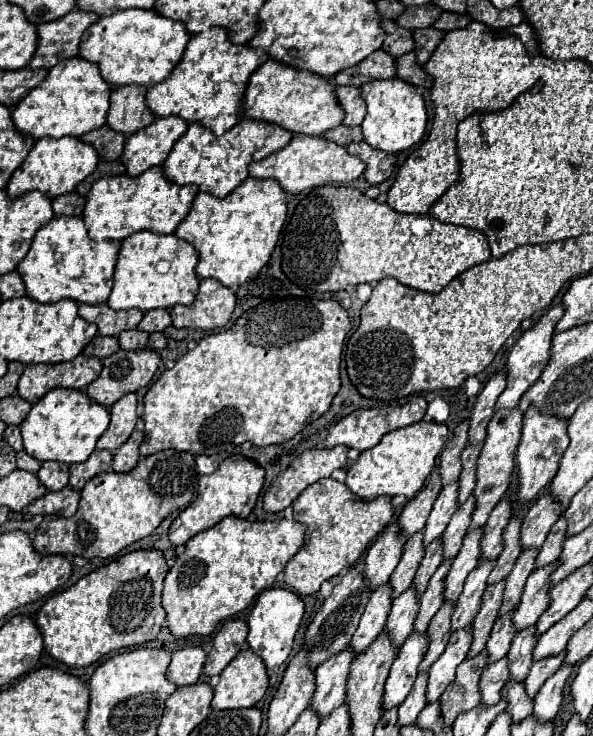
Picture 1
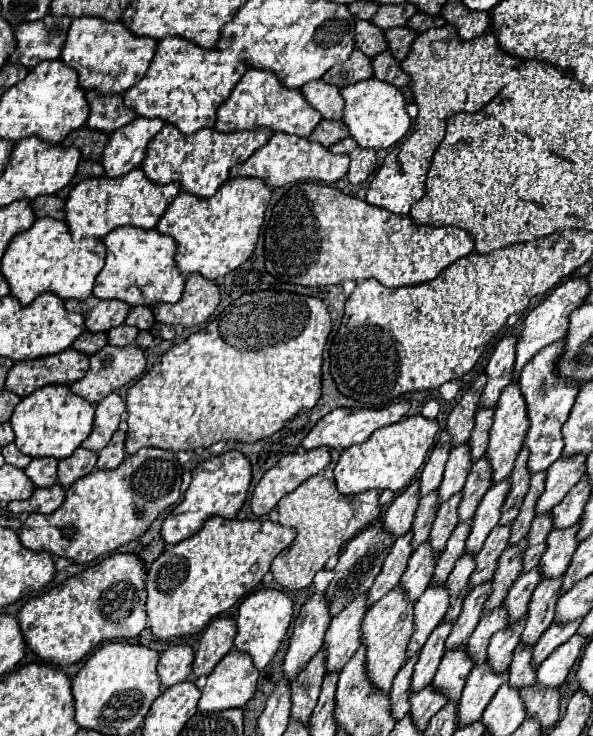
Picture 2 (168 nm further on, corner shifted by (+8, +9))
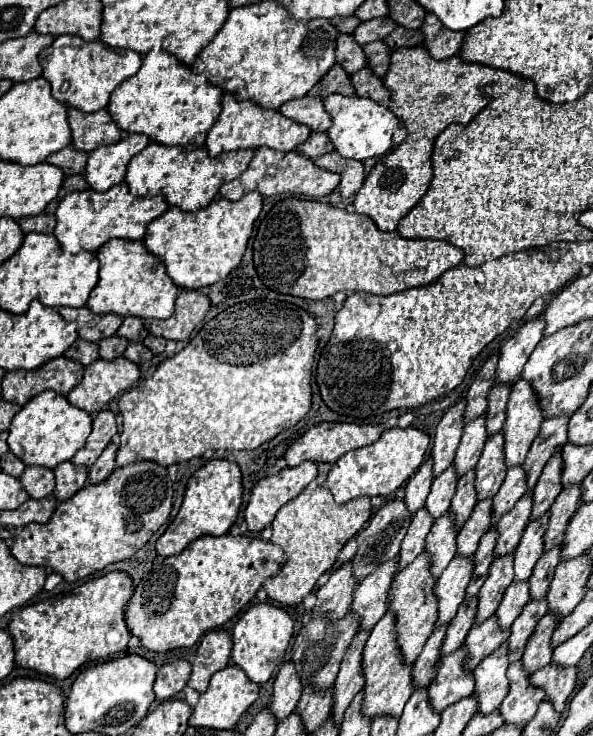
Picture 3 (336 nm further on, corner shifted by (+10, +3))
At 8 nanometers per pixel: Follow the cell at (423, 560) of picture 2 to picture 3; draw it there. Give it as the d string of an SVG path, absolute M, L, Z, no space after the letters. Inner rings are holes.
M445 512L445 516L437 518L433 524L429 536L427 536L427 546L425 550L431 554L431 574L435 578L441 576L441 570L453 560L457 552L457 526L453 526L453 514Z

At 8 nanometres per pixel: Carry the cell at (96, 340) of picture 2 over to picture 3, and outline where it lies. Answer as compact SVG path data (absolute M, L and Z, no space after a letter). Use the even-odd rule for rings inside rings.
M77 340L73 342L73 346L63 354L65 358L71 358L83 366L89 366L91 362L99 360L99 346L93 342L85 342L85 340Z

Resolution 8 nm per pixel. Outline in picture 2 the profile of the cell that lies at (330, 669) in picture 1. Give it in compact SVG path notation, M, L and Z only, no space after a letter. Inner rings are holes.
M359 596L339 616L335 616L323 638L323 650L327 654L325 666L329 674L341 672L343 664L347 664L347 660L351 660L351 656L361 646L359 634L361 620L365 616L365 598L367 596Z

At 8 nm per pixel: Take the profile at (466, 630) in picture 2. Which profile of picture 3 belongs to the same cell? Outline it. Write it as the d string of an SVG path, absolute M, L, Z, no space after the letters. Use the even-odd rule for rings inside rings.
M505 554L505 558L495 558L495 562L491 564L491 574L479 592L477 624L495 614L511 582L513 582L513 554Z

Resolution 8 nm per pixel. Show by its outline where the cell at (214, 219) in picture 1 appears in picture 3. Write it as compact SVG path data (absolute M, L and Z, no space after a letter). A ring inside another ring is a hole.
M249 192L237 202L215 198L199 212L183 212L171 206L147 226L143 244L147 252L165 266L165 272L175 286L187 290L211 286L227 278L227 274L239 266L247 248L247 240L253 232L253 222L261 212L261 204L261 194Z

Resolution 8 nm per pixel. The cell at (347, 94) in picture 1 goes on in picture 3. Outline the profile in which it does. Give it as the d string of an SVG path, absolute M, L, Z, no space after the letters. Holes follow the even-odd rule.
M305 96L299 100L285 102L285 106L281 106L279 112L283 116L287 116L289 120L311 128L313 132L325 132L331 122L331 118L323 106L323 100L319 96Z

